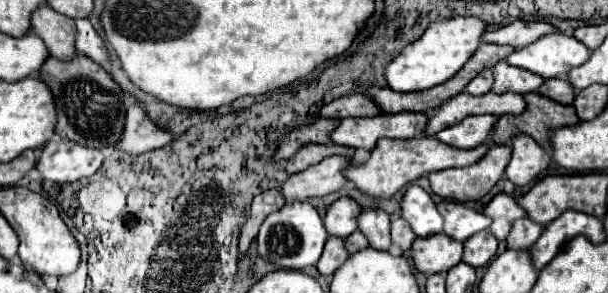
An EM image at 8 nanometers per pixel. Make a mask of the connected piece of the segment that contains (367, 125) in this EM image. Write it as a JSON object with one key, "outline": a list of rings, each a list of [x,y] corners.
{"outline":[[[381,113],[377,117],[365,117],[365,119],[341,119],[339,127],[331,133],[331,141],[337,145],[347,147],[363,147],[371,151],[381,137],[391,139],[413,139],[423,135],[427,127],[427,115],[425,113]]]}

